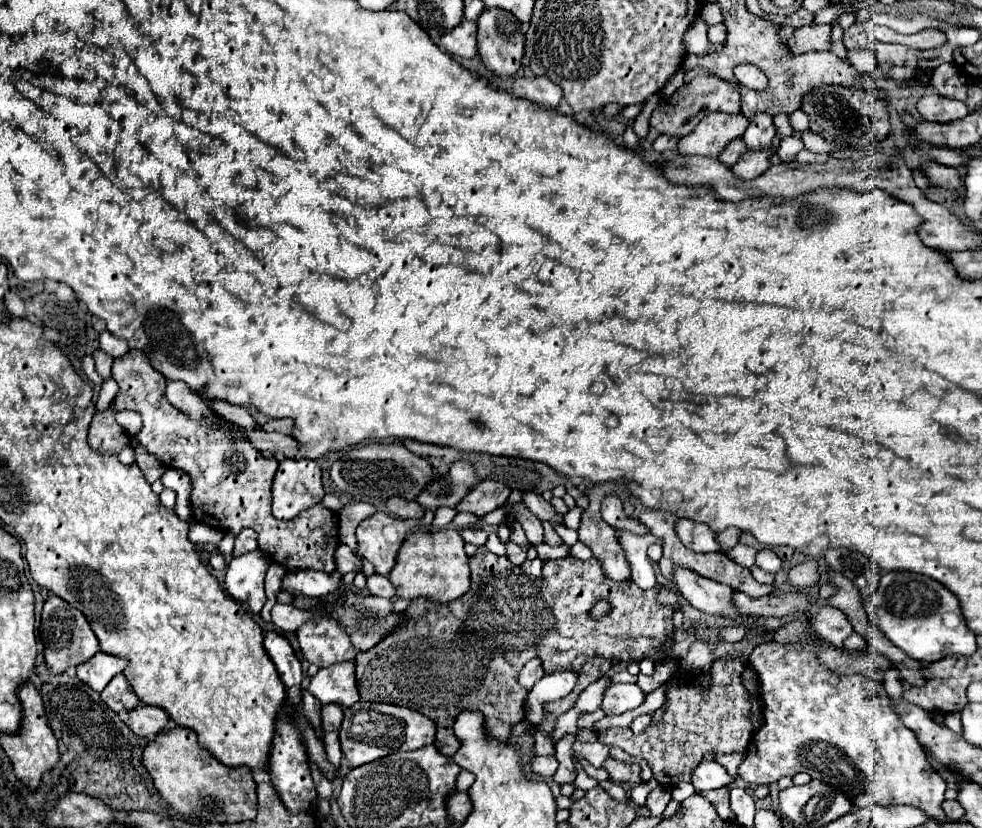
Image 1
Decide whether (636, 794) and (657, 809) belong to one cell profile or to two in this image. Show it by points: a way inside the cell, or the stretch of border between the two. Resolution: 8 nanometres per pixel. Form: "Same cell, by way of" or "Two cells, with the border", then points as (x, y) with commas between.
Two cells, with the border (646, 806), (646, 801), (649, 797), (649, 794), (658, 785)

